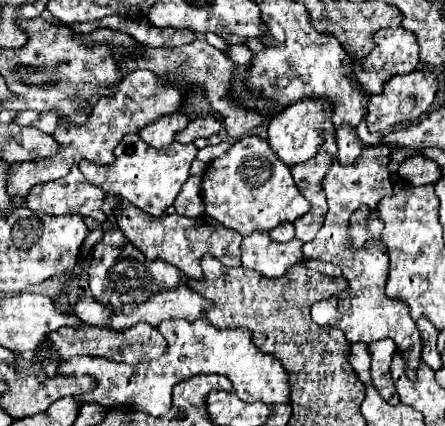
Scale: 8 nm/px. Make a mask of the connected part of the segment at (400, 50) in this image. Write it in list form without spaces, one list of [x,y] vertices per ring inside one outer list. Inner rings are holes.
[[[396,27],[396,29],[380,29],[374,33],[374,43],[376,47],[370,51],[370,55],[362,57],[360,61],[354,63],[356,69],[356,77],[362,83],[362,87],[372,95],[372,93],[380,93],[382,85],[394,77],[394,75],[404,75],[404,73],[412,73],[416,71],[420,59],[418,59],[418,45],[416,45],[416,35],[406,31],[404,27]]]

